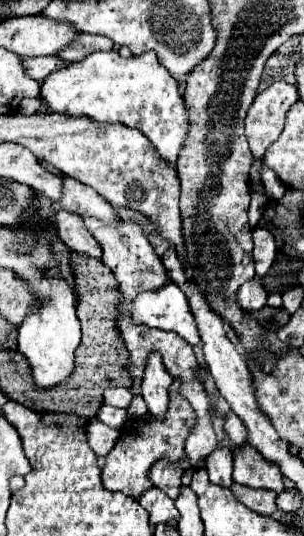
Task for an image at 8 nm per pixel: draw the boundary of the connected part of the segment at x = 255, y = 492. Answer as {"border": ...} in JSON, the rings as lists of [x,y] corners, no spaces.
{"border":[[[233,483],[231,493],[251,511],[261,513],[261,515],[275,515],[277,513],[277,493],[275,491],[267,491],[267,489],[251,489],[239,483]]]}

